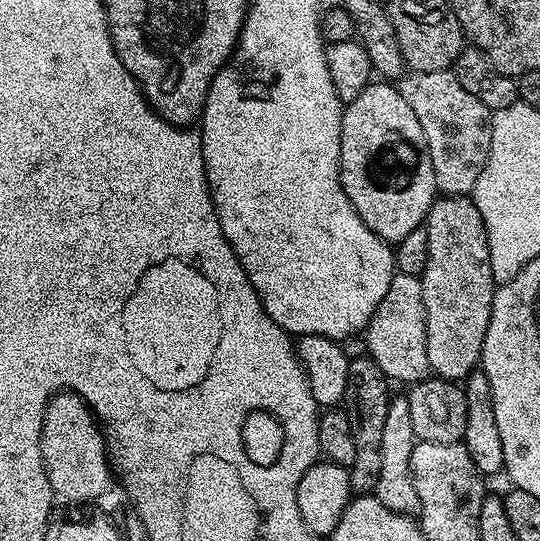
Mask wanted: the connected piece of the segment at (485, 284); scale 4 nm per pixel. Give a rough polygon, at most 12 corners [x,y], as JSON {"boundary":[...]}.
{"boundary":[[438,195],[420,282],[434,377],[478,367],[495,281],[468,195]]}

